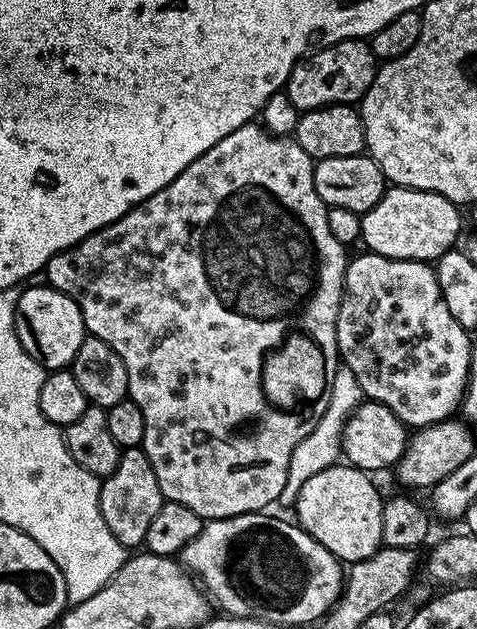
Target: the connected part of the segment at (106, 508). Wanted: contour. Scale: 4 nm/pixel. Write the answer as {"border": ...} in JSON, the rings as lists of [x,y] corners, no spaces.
{"border":[[[139,446],[121,449],[118,468],[114,468],[114,472],[110,472],[110,476],[100,483],[100,507],[106,528],[114,532],[114,536],[125,548],[143,547],[150,523],[154,521],[154,515],[158,508],[162,508],[164,501],[158,488],[158,476],[154,476],[154,468],[150,468],[146,452]]]}

